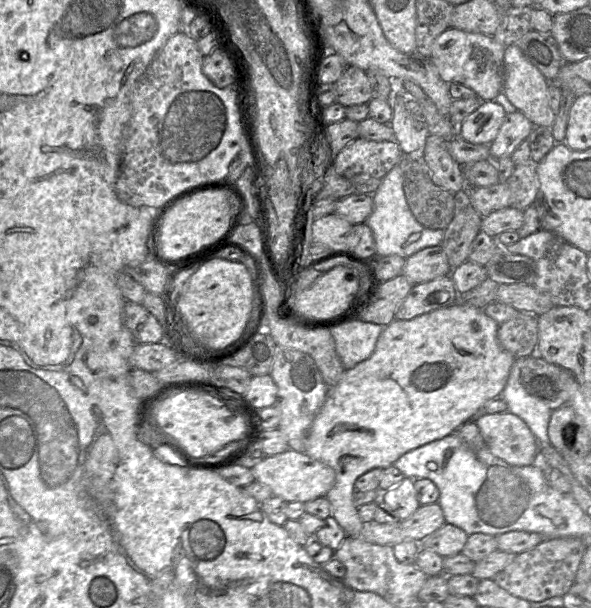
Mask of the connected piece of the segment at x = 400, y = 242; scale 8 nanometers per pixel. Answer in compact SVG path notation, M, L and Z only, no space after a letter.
M399 165L394 166L381 179L379 187L372 196L373 210L364 223L373 233L377 256L399 255L408 258L426 247L441 244L444 230L428 229L422 226L410 211L403 191L402 170Z

